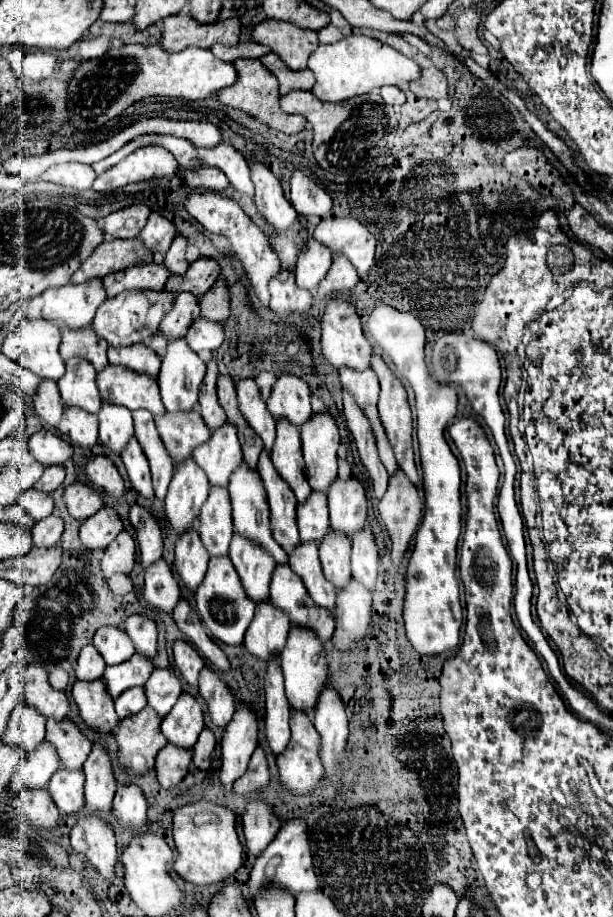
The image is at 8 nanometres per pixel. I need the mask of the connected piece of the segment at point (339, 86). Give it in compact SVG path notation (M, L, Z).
M351 34L335 44L319 44L317 50L309 56L309 70L317 78L311 92L325 102L341 102L379 90L387 84L399 86L421 78L421 68L411 58L393 50L389 44L363 34Z

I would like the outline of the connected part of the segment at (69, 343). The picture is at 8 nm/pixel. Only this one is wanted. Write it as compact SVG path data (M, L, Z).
M83 326L79 330L63 328L61 330L61 356L67 360L71 356L83 356L91 360L91 364L101 370L107 366L107 342L99 334L95 334L93 326Z

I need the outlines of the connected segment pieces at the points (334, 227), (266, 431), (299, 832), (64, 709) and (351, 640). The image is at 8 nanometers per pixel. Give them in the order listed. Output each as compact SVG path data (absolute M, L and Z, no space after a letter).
M323 218L313 236L331 248L331 252L347 254L359 274L367 274L373 266L375 236L355 218Z
M245 378L237 384L237 396L239 396L239 408L251 428L261 436L265 450L271 452L273 440L275 440L275 418L267 410L259 386L255 384L253 378Z
M289 820L281 826L279 834L275 834L273 842L259 854L255 860L255 866L251 870L249 878L249 890L251 896L265 884L265 882L275 882L291 894L299 894L303 890L315 890L317 888L317 878L313 872L313 860L311 860L311 848L309 848L309 832L307 832L307 822L305 820Z
M31 664L25 670L25 698L45 716L61 720L69 714L67 694L63 690L55 690L49 684L47 670L41 664Z
M351 578L349 584L337 592L335 618L337 628L333 644L339 650L357 650L357 642L361 642L369 630L371 594L355 578Z

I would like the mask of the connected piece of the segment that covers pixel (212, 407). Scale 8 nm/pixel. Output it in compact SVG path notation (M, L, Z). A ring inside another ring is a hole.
M211 358L209 364L207 364L205 380L203 380L201 388L199 388L199 404L197 404L203 420L207 422L207 426L211 430L219 428L227 420L225 410L219 404L219 398L217 398L217 376L219 376L219 372L217 372L217 360Z

